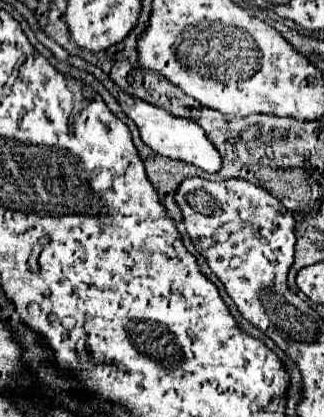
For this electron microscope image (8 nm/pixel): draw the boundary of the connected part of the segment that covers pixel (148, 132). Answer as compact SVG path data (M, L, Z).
M135 98L135 106L131 110L123 110L123 112L137 124L137 128L141 132L141 140L157 154L173 158L173 160L183 160L183 162L195 164L197 168L201 168L205 172L217 172L221 168L219 152L209 142L209 138L205 136L201 126L197 126L197 122L193 122L189 118L177 118L177 116L165 112L163 108L153 106L149 102L143 102L139 98Z

